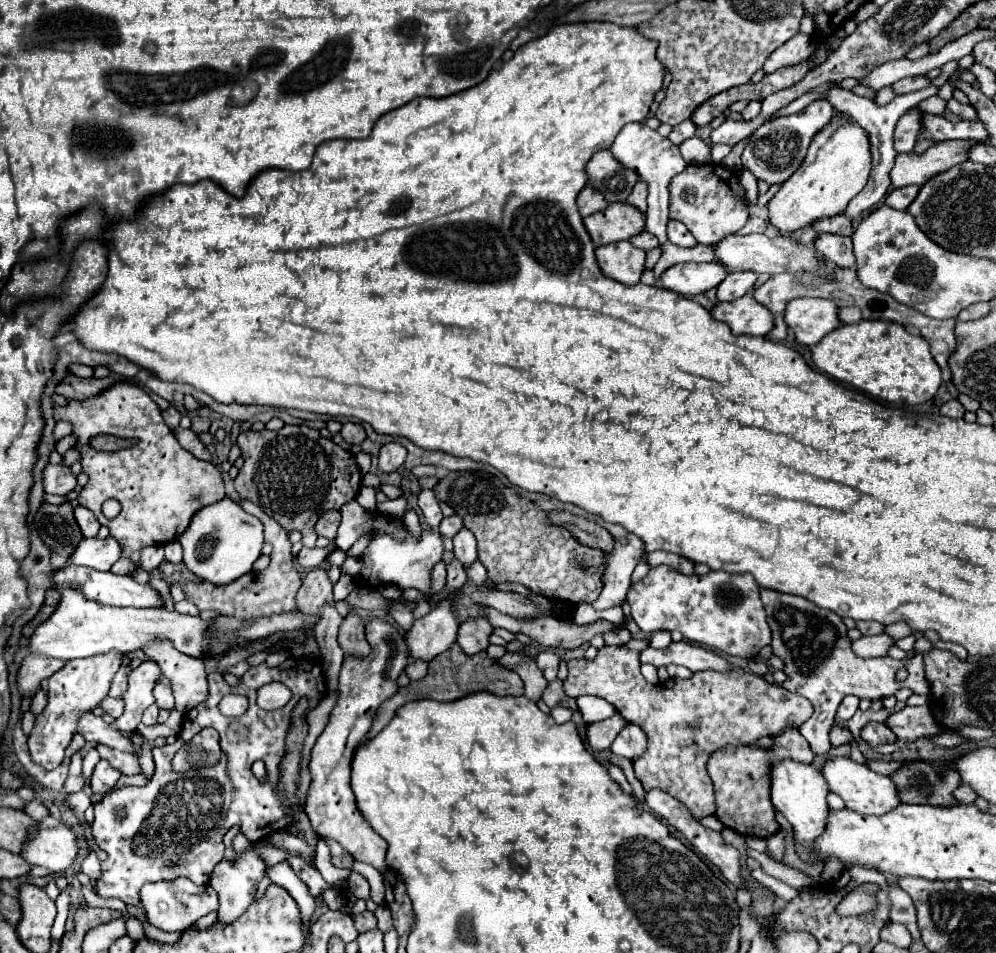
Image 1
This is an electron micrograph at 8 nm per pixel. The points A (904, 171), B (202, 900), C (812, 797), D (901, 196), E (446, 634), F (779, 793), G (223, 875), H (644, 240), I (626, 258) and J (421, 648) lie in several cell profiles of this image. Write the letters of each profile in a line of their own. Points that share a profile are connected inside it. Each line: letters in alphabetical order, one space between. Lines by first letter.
A
B
C F
D
E J
G
H
I

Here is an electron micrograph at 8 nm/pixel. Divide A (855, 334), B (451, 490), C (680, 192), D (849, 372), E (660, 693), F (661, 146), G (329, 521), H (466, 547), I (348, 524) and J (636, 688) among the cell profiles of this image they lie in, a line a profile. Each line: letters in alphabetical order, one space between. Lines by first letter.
A D
B
C
E J
F
G
H
I

